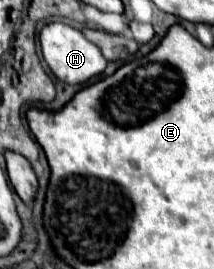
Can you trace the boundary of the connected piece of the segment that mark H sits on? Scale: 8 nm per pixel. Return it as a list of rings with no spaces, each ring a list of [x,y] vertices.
[[[61,22],[47,24],[39,34],[39,42],[41,42],[41,50],[43,50],[43,58],[45,58],[47,66],[65,84],[83,84],[105,72],[107,60],[103,58],[99,48],[95,44],[91,44],[79,30],[75,30],[67,24],[61,24]]]

